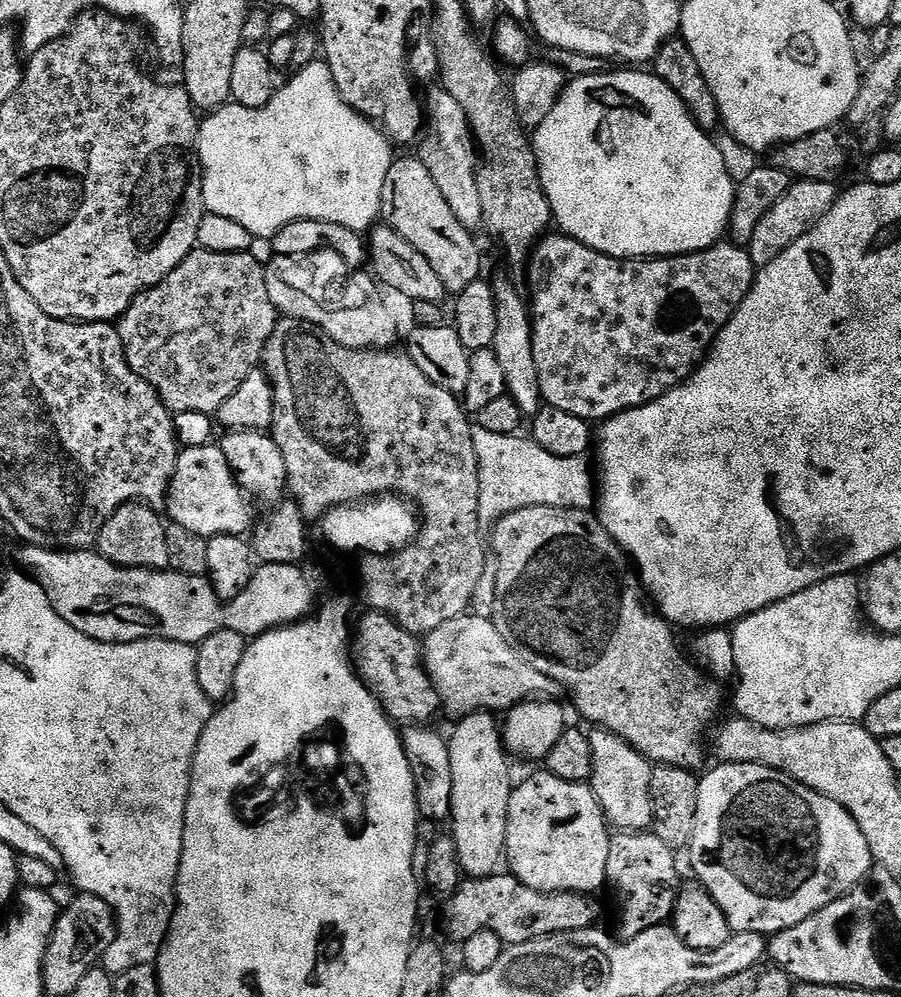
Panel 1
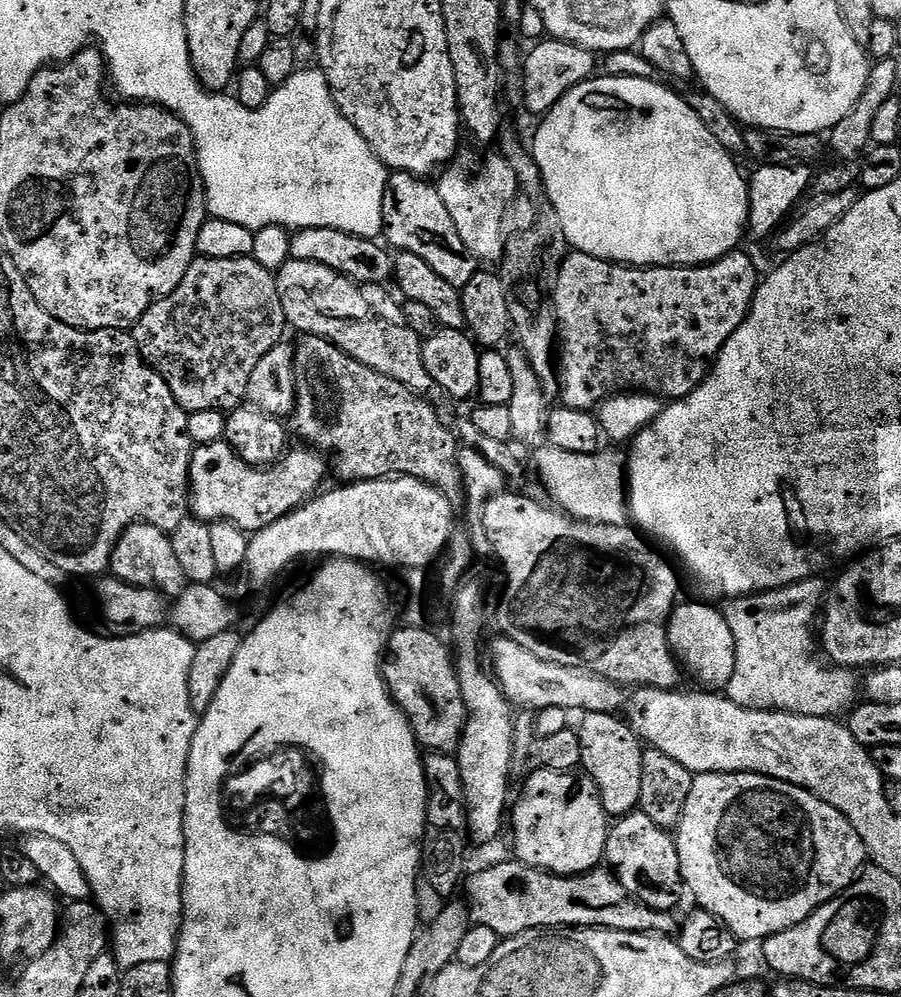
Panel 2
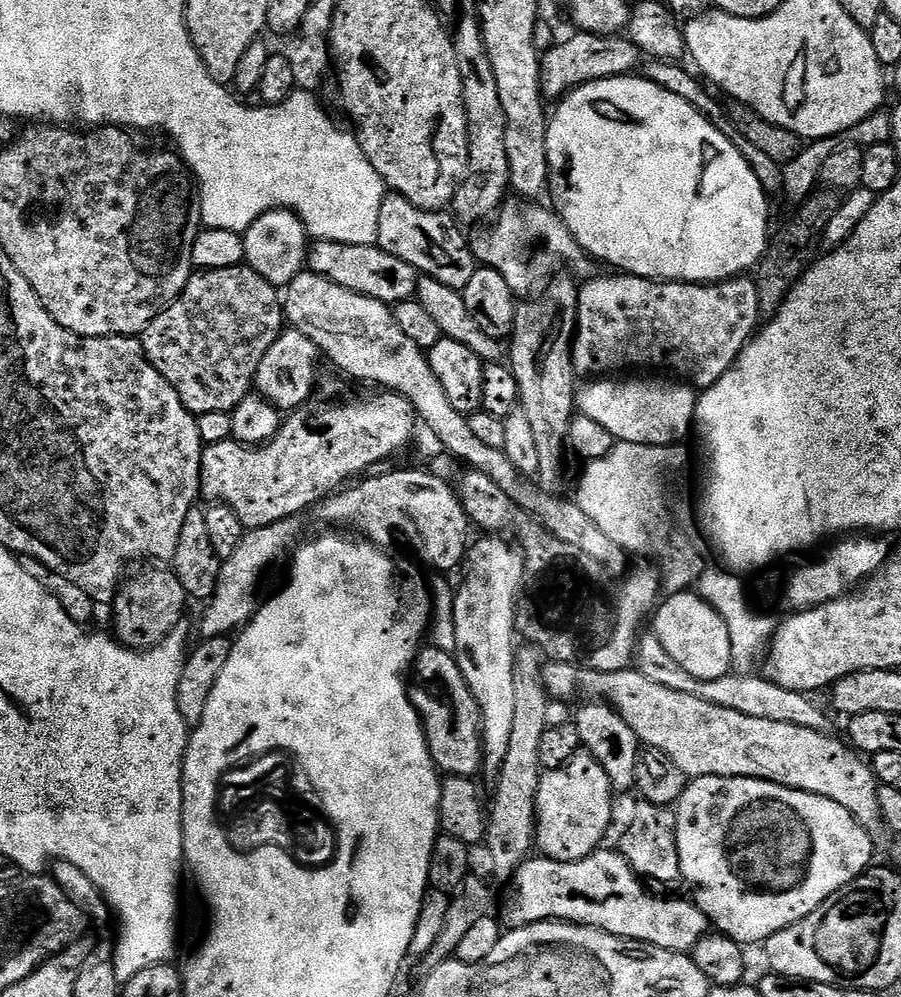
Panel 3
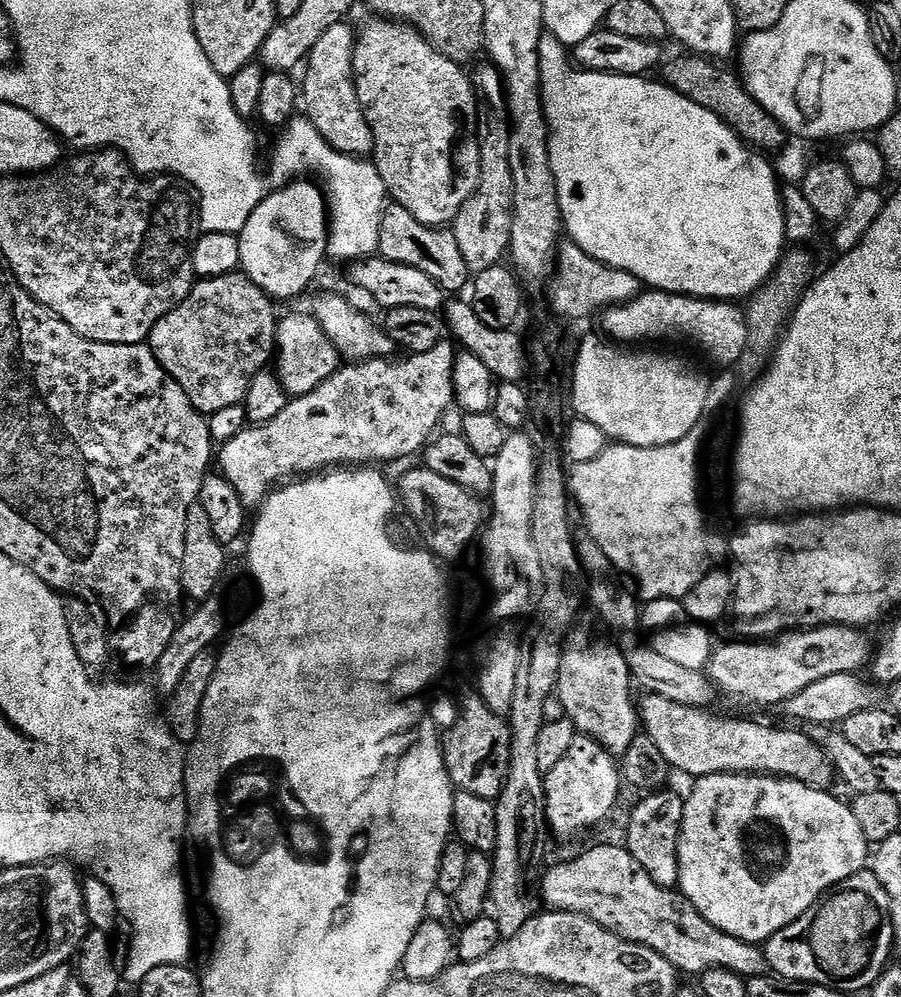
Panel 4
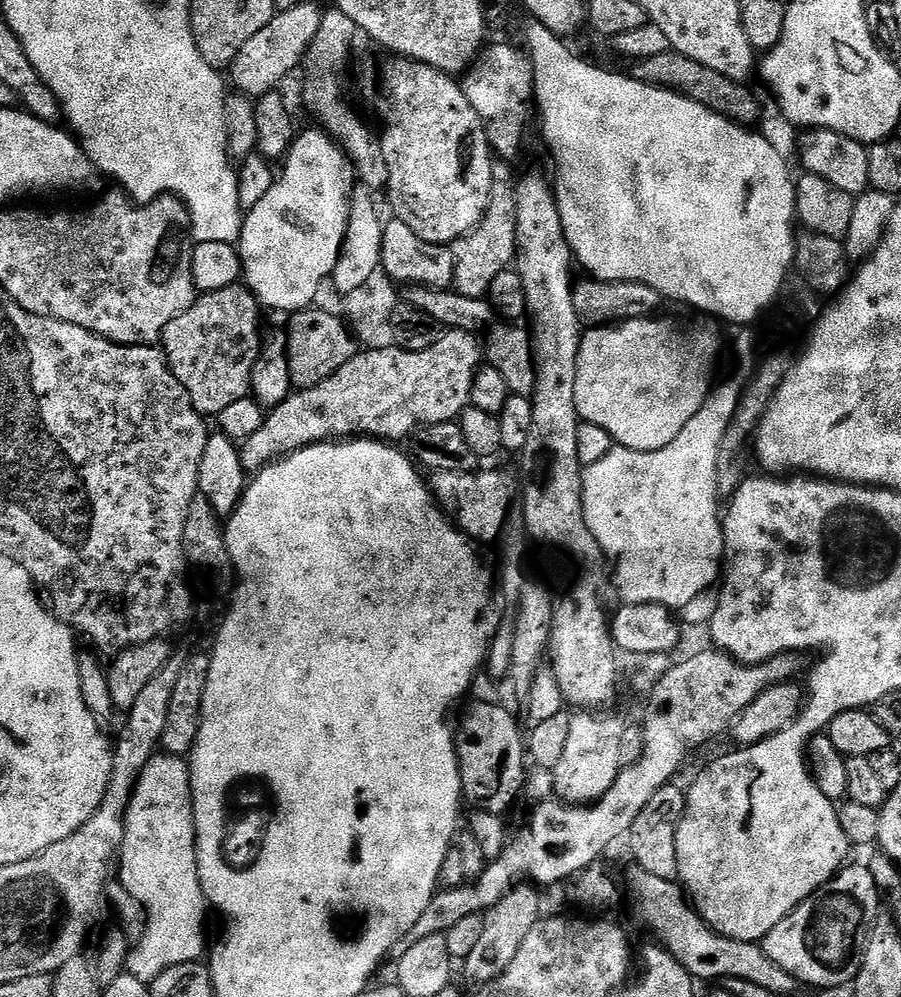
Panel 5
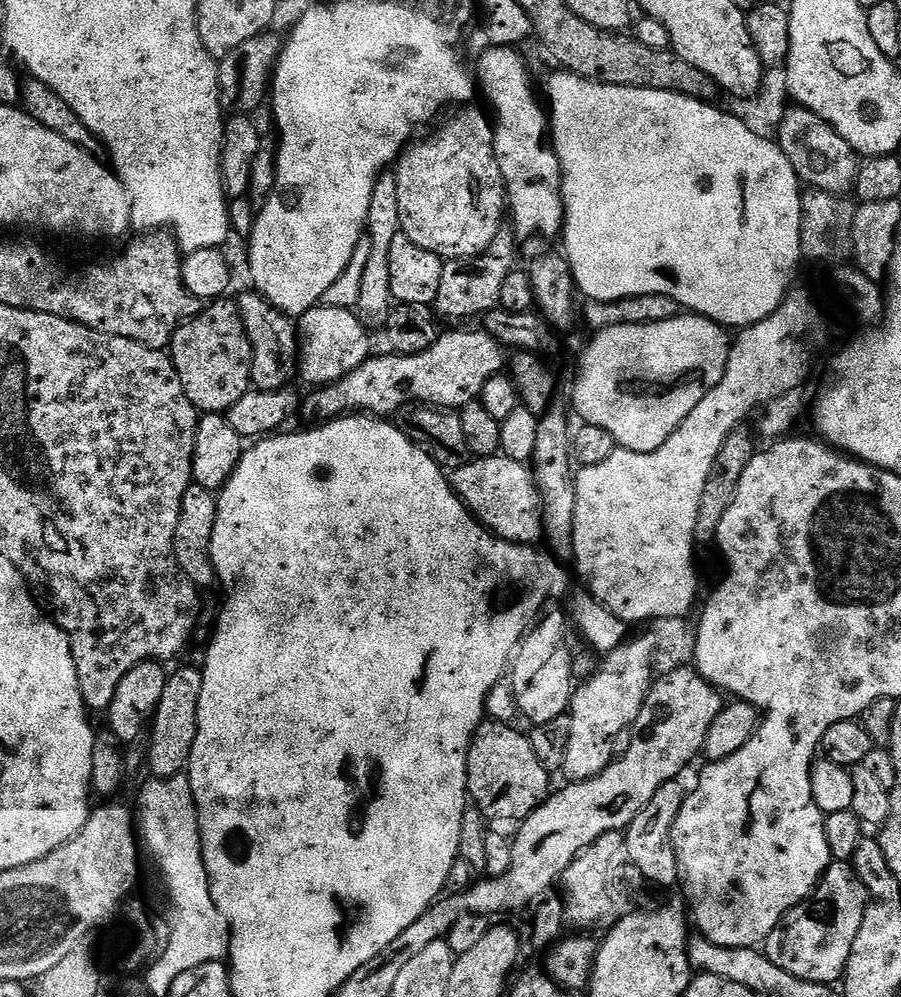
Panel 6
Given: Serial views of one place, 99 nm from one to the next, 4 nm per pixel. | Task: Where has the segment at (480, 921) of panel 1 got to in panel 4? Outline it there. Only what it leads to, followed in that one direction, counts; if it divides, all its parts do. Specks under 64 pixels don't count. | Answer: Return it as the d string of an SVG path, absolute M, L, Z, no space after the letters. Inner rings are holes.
M600 844L597 848L592 848L589 852L581 854L577 860L568 860L565 864L556 864L548 873L544 876L544 896L542 892L542 900L544 900L549 909L557 912L573 912L574 914L582 914L586 918L590 918L594 922L598 922L598 926L602 926L606 930L610 930L615 936L620 936L624 940L629 940L635 944L641 944L646 946L650 950L654 950L658 954L662 954L662 958L666 958L671 964L676 967L677 972L681 974L687 974L687 972L693 972L693 974L699 974L702 972L708 972L712 968L725 968L730 970L734 974L743 976L745 978L749 976L763 976L769 971L768 960L764 956L764 949L761 945L751 944L750 942L742 942L738 938L734 938L730 934L726 934L722 930L718 930L714 926L710 926L710 922L706 922L706 918L702 918L702 914L698 914L698 910L689 902L679 891L663 888L658 886L658 882L654 882L654 878L650 878L650 874L646 874L646 870L642 870L642 866L638 866L638 858L634 858L634 854L630 854L627 847L621 846L620 848L616 844Z

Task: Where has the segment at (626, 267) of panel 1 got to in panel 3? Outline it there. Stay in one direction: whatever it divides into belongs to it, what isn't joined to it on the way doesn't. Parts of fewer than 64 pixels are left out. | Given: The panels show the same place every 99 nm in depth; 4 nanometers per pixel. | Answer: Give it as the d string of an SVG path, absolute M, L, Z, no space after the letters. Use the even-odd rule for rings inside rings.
M612 274L616 276L600 276L597 280L588 280L585 284L579 285L576 294L576 337L572 340L572 365L577 374L584 378L596 378L601 374L624 374L627 368L653 368L653 373L668 374L673 372L675 379L680 382L687 382L697 390L703 390L714 386L726 370L738 358L748 341L752 339L754 333L761 327L762 317L760 314L760 303L758 302L758 290L755 279L741 274L732 277L730 280L719 280L717 284L683 284L681 280L651 280L641 276L630 276L627 274Z

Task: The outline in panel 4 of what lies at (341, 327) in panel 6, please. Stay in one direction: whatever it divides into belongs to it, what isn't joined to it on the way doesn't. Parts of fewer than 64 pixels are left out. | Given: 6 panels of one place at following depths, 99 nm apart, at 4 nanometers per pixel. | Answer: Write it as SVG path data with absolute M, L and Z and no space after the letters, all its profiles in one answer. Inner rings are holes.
M292 312L289 316L279 317L276 325L274 371L289 397L310 394L310 390L314 390L322 382L326 382L326 378L333 376L341 364L340 353L336 351L326 330L322 330L322 326L316 321L315 315Z

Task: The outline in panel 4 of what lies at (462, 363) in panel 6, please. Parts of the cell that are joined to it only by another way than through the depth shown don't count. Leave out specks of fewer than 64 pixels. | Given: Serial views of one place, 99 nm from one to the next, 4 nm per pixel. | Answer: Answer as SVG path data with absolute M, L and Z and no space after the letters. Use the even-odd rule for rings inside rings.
M441 342L429 353L408 354L404 356L405 360L381 358L345 363L333 376L326 378L326 382L310 390L310 394L291 397L286 410L270 418L270 422L246 427L238 438L230 438L230 442L219 445L219 471L234 490L238 490L244 507L256 510L285 482L341 466L380 466L383 460L404 460L416 451L417 455L433 439L435 428L447 414L448 407L453 407L457 355L457 349L451 343Z

